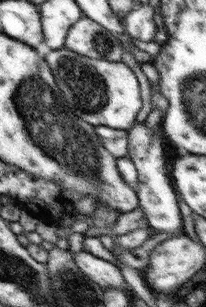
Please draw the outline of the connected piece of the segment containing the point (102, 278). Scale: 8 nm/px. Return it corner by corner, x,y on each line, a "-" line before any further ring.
87,251
74,253
76,266
99,288
119,288
125,291
130,289
123,279
121,270
112,262
95,257

